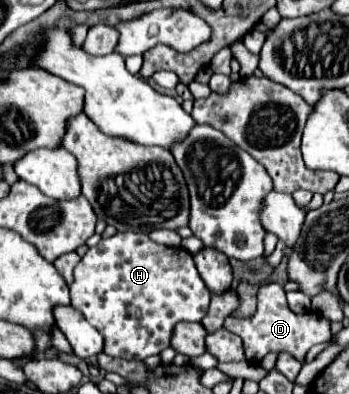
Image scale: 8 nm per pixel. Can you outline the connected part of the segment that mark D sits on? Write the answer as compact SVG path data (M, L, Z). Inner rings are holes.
M278 283L260 285L258 287L258 309L256 309L256 313L252 317L234 317L234 315L230 315L230 319L226 319L226 323L224 323L224 329L236 333L242 339L246 359L254 365L258 365L268 353L280 353L280 351L288 351L298 361L302 361L306 351L312 345L328 343L328 339L332 337L330 319L318 315L316 311L294 313L288 307L284 287L278 285Z

